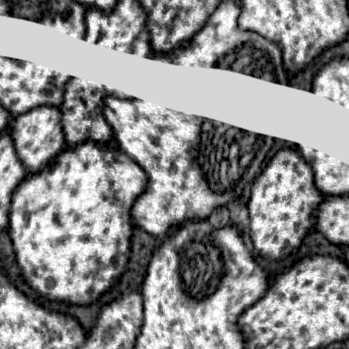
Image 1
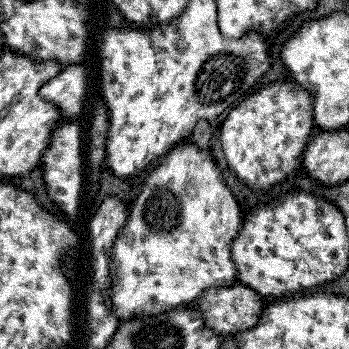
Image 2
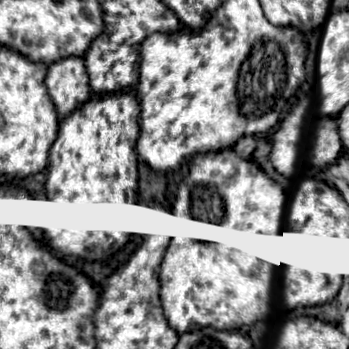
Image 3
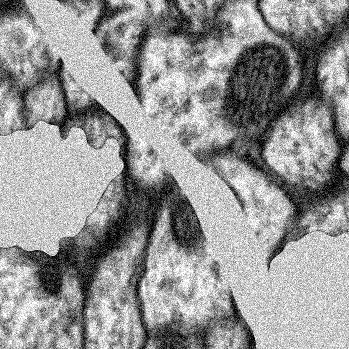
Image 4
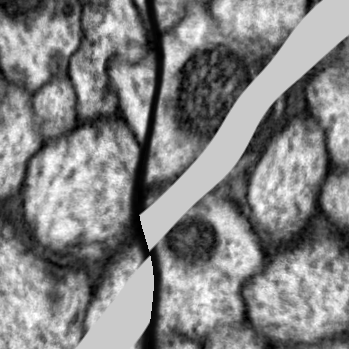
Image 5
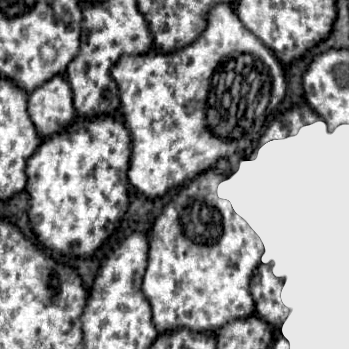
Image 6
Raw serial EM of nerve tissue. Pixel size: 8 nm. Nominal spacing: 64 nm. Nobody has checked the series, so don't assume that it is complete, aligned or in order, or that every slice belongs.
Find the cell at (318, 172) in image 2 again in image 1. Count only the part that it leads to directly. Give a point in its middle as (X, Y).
(341, 222)

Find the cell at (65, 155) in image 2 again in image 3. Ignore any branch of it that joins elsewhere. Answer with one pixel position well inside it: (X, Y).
(92, 163)

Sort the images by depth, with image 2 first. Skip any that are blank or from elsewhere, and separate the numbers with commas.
2, 3, 4, 6, 5, 1

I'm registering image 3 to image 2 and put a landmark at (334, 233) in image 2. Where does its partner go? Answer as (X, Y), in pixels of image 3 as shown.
(337, 208)

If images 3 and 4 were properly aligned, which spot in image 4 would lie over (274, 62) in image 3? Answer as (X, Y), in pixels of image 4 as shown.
(272, 68)

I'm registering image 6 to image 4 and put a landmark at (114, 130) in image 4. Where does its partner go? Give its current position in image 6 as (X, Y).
(121, 131)

